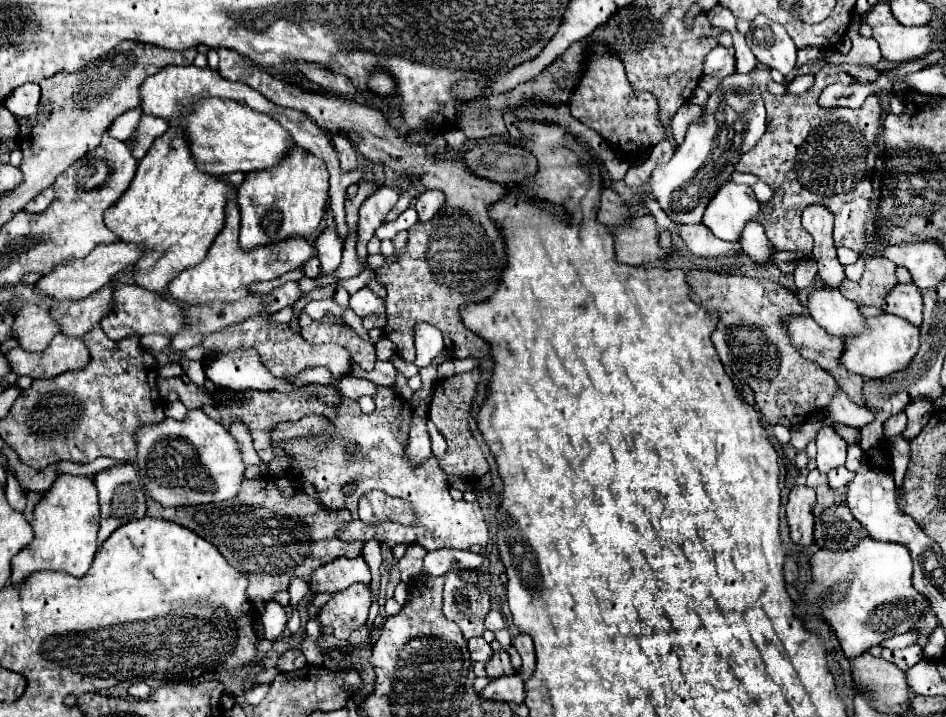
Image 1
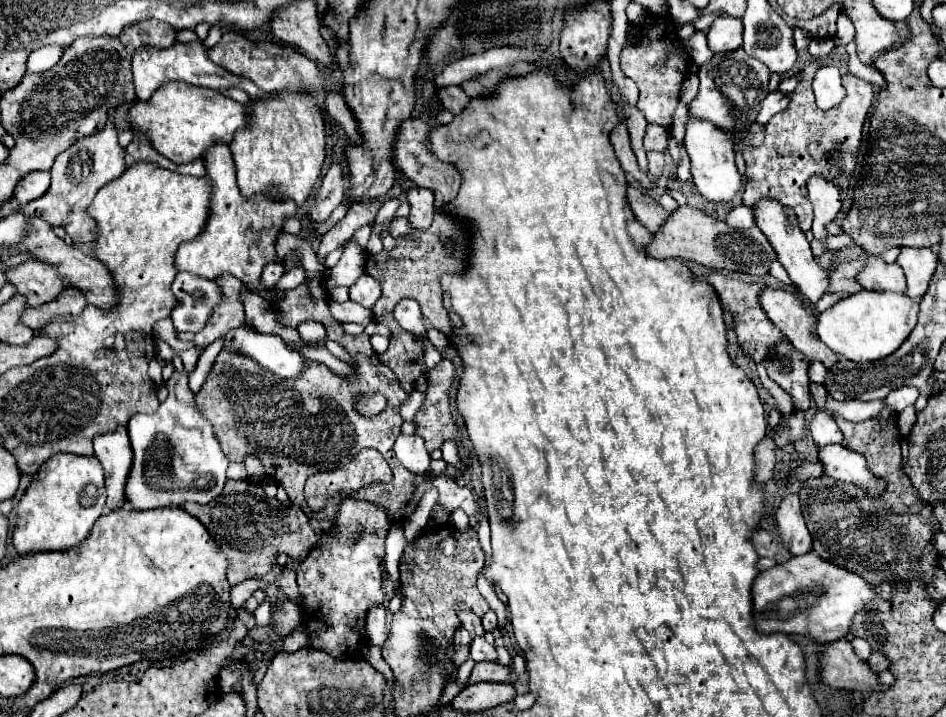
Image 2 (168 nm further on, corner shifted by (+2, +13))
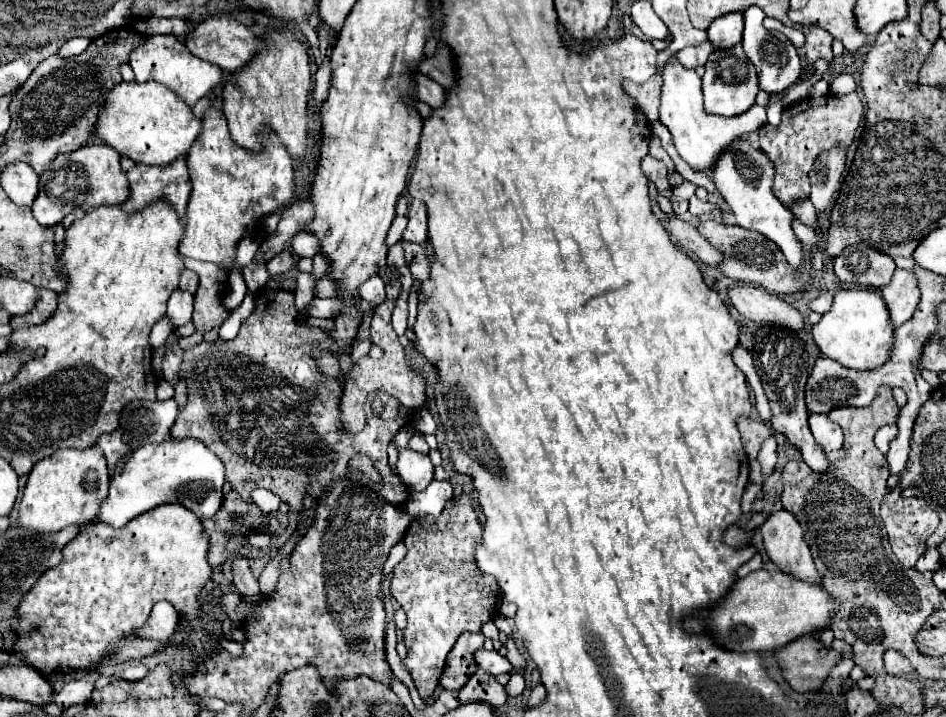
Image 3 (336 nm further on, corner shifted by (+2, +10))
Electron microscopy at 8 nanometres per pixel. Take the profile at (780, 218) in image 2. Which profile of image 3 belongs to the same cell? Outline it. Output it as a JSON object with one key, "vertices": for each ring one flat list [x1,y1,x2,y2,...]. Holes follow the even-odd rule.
{"vertices":[[740,137,740,141,734,141,734,145,726,149,726,153,722,153,722,157,718,157,718,161,714,163,712,179,724,201,734,211,736,223,744,229,762,233,764,237,774,241,786,255,788,263,800,271,804,255,802,255,802,243,796,239,792,231,794,215,772,193,774,163,760,151,760,147,752,145,750,137]]}

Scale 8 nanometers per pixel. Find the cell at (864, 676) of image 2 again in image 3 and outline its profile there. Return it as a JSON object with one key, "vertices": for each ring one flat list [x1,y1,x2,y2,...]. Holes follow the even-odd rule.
{"vertices":[[812,635,778,649,774,657,786,683,794,691,806,693,816,691,824,683,828,671,838,663,840,653,836,649,822,649,820,641]]}

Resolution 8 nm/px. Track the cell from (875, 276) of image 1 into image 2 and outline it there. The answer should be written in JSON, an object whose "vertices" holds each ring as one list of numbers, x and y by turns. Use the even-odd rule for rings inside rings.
{"vertices":[[864,252,862,256,850,260,850,262,840,262,838,268,832,270,830,278,830,292,840,292,840,294,854,294,860,292,860,284,856,280,856,274,866,266,868,262,868,254]]}

